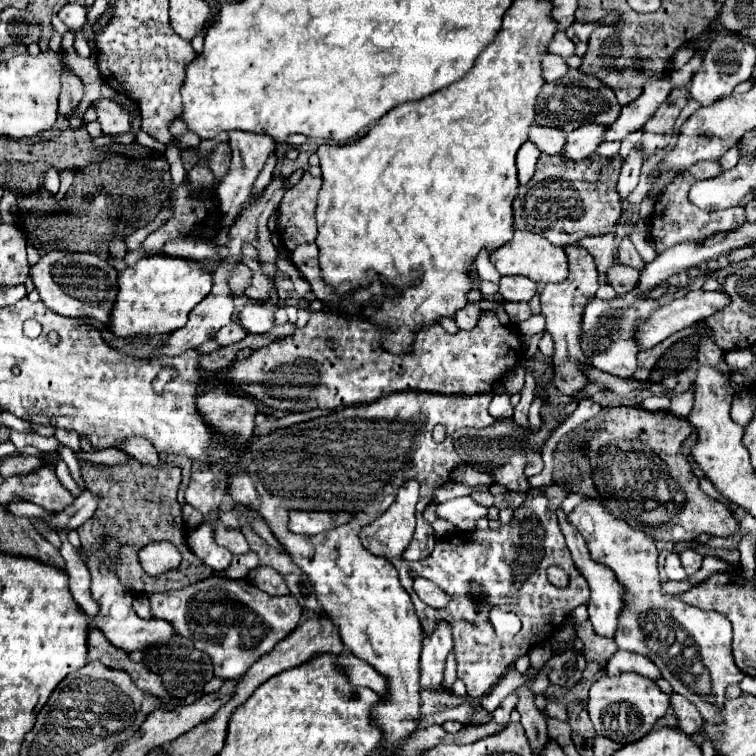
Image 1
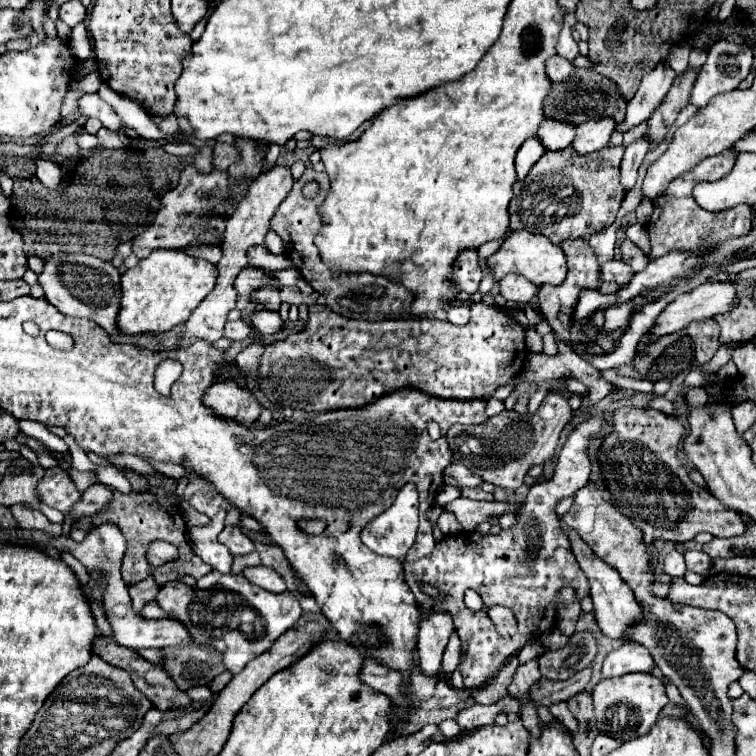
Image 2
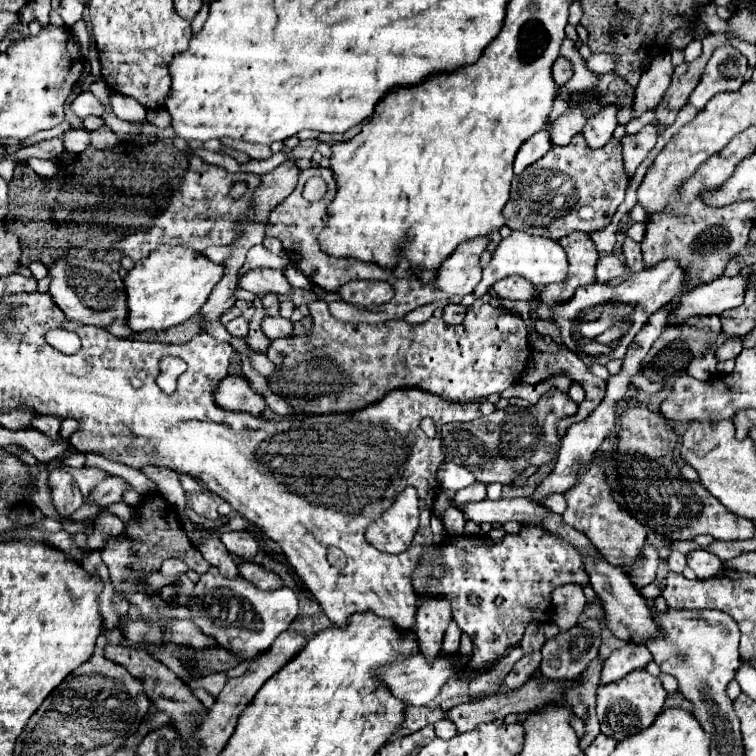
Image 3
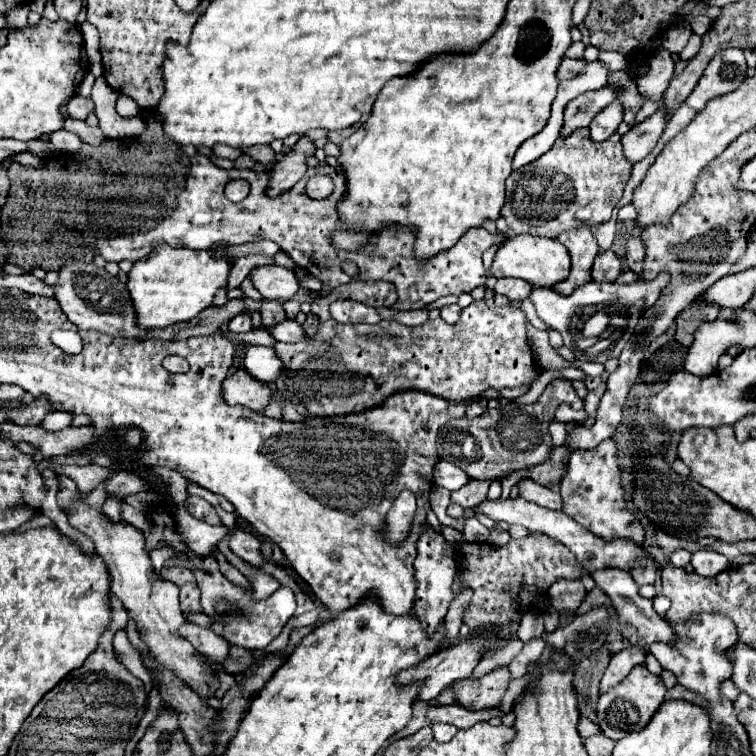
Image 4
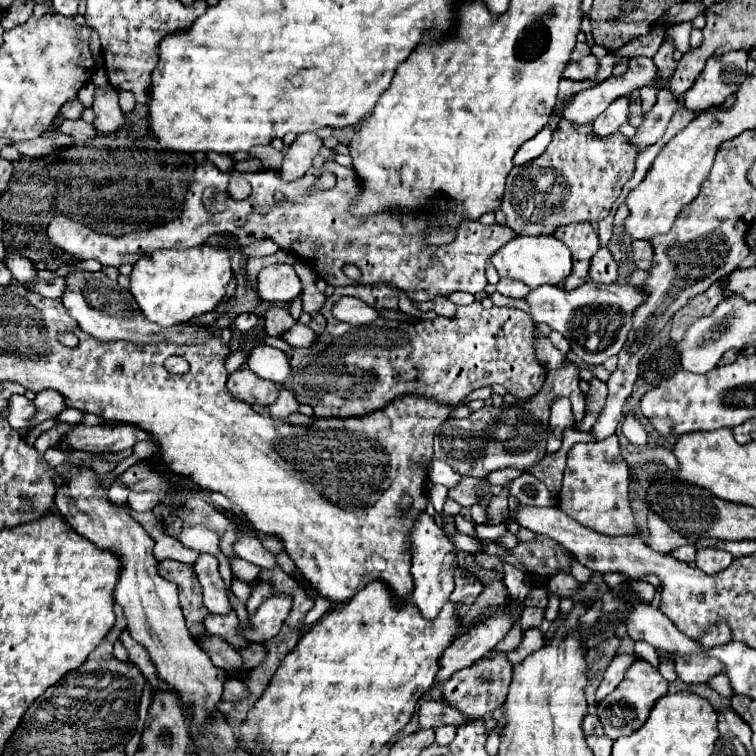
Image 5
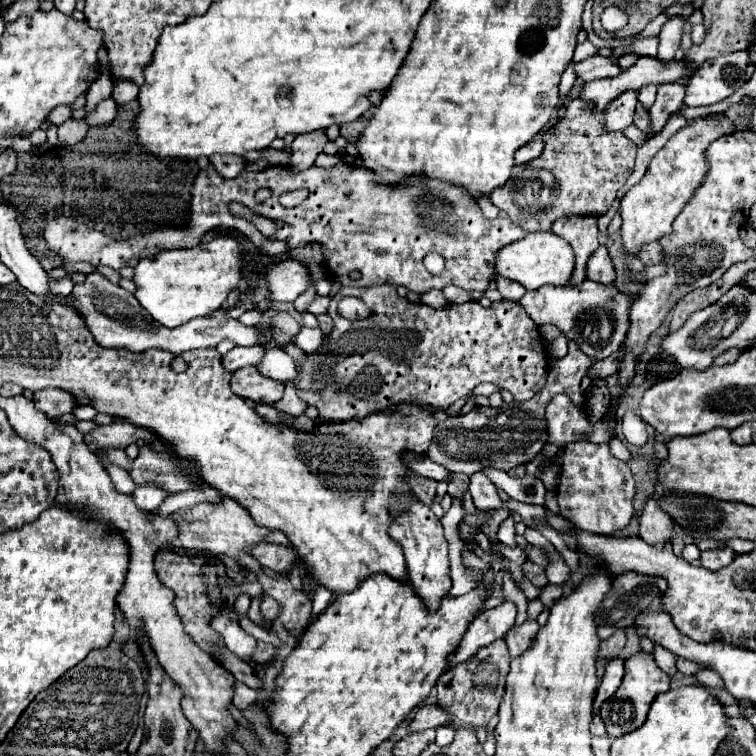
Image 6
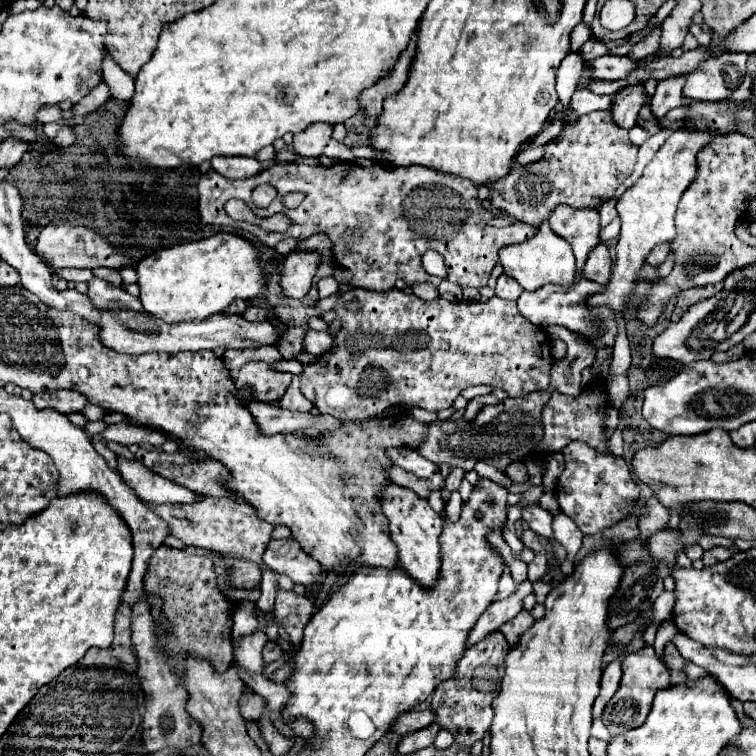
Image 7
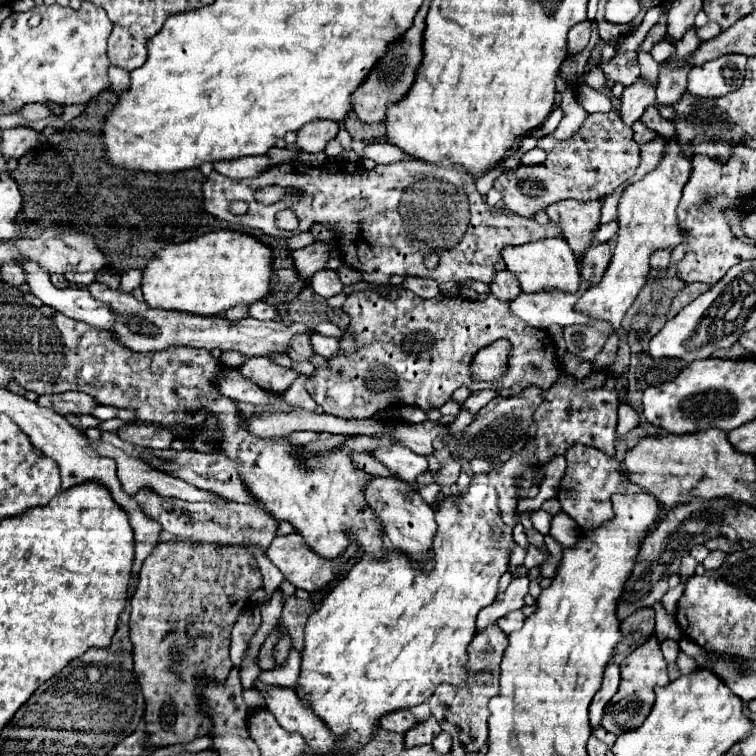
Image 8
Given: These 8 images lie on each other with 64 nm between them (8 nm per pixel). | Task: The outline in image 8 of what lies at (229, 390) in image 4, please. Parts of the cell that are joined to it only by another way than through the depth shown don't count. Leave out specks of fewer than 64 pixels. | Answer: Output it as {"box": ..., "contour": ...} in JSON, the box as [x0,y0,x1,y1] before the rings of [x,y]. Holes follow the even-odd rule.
{"box":[240,356,298,394],"contour":[[[266,356],[250,358],[244,366],[240,366],[240,372],[244,372],[244,376],[248,376],[254,384],[260,384],[260,388],[268,388],[268,392],[280,394],[298,378],[294,370],[282,368]]]}

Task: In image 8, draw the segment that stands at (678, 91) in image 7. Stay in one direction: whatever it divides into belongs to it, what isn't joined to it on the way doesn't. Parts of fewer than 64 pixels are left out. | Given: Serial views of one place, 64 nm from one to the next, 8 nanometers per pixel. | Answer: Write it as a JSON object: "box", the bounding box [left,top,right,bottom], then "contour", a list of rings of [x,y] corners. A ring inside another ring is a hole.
{"box":[656,68,690,106],"contour":[[[660,68],[660,80],[656,86],[656,106],[674,106],[686,92],[686,74],[690,68]]]}

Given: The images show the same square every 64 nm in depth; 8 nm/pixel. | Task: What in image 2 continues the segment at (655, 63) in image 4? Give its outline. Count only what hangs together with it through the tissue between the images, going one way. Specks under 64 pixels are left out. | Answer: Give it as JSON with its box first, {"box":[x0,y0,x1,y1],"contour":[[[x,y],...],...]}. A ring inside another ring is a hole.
{"box":[616,62,676,132],"contour":[[[666,62],[658,64],[654,72],[646,74],[642,78],[642,84],[640,84],[636,96],[628,102],[628,112],[626,112],[624,120],[620,124],[616,124],[616,130],[628,132],[630,128],[646,122],[648,116],[652,116],[654,108],[660,106],[660,102],[668,94],[674,78],[676,78],[676,72]]]}

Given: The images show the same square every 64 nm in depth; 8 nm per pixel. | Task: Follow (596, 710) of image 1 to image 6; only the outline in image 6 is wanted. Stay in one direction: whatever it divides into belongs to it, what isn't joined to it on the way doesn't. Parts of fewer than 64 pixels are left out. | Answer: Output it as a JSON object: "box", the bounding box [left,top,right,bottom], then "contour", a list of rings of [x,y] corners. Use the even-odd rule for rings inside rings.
{"box":[600,652,670,738],"contour":[[[638,652],[634,656],[630,656],[626,660],[626,674],[624,674],[624,680],[620,684],[620,688],[614,692],[614,696],[610,700],[606,700],[600,708],[600,718],[602,722],[606,724],[606,732],[608,736],[612,738],[618,738],[618,736],[624,736],[636,728],[640,728],[646,720],[646,714],[650,710],[650,704],[652,700],[666,692],[670,688],[670,678],[656,666],[652,654],[646,654],[646,652]]]}

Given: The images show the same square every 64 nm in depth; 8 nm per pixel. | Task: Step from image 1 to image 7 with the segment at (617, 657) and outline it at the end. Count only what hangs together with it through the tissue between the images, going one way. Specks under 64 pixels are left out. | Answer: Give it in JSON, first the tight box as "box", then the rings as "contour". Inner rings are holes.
{"box":[594,660,622,718],"contour":[[[620,660],[610,662],[604,672],[602,672],[602,684],[600,684],[600,694],[594,702],[594,716],[598,718],[606,706],[606,702],[614,696],[614,692],[620,686],[620,678],[622,678],[622,668],[620,668]]]}

